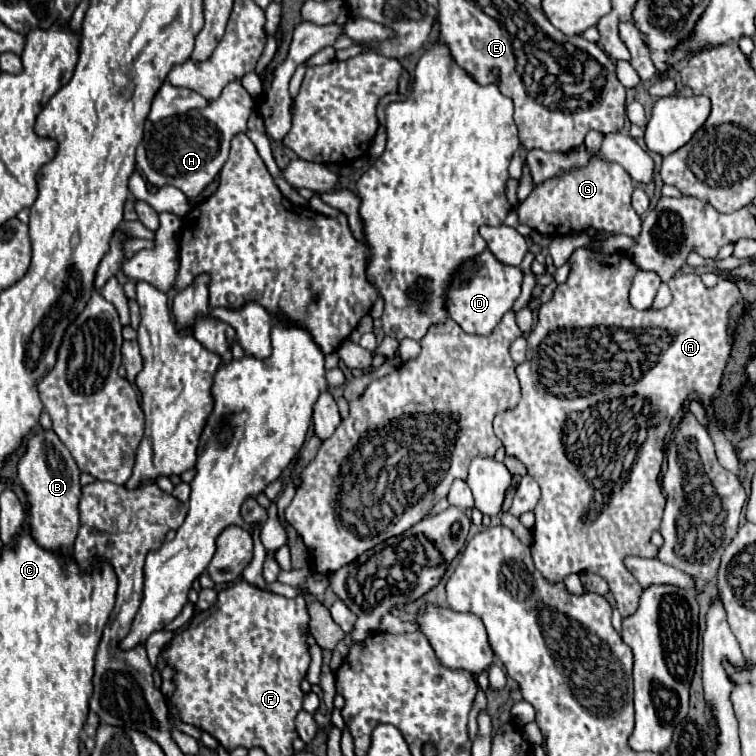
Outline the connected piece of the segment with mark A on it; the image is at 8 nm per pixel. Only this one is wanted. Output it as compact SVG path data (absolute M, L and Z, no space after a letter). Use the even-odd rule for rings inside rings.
M588 245L588 247L578 247L570 259L570 275L568 281L558 285L554 291L554 297L540 305L538 309L538 323L532 329L532 333L528 333L528 365L530 365L530 373L524 371L524 395L518 403L518 407L514 407L512 413L502 413L496 415L494 419L494 431L496 435L502 439L506 455L508 457L516 457L518 461L522 461L526 465L528 475L532 475L536 479L536 483L542 489L542 497L534 509L536 513L536 525L532 529L532 537L534 537L534 547L532 547L532 557L534 557L534 565L536 569L552 583L562 581L568 573L580 573L580 571L592 571L596 575L600 575L602 579L608 581L610 591L614 593L618 611L622 617L628 617L636 611L638 607L638 597L642 593L640 583L632 577L632 573L628 573L628 569L624 567L624 557L626 555L640 555L640 557L656 557L658 547L654 547L650 543L650 535L654 531L660 529L660 521L662 521L662 513L664 513L664 495L660 489L660 473L662 473L662 465L664 465L664 451L662 451L662 437L668 431L668 425L674 417L674 413L686 403L686 399L696 397L700 399L704 405L710 405L712 395L716 391L716 387L720 385L722 373L726 369L728 357L730 357L730 343L728 343L728 309L740 301L740 291L736 287L736 283L728 281L728 279L720 279L716 287L704 287L704 283L700 281L700 277L696 273L682 273L676 275L668 281L670 291L672 291L672 303L664 309L646 309L646 311L638 311L630 305L628 301L628 289L632 283L632 277L636 275L636 265L632 265L632 259L626 253L602 253L598 247ZM574 387L584 387L584 393L580 395L580 391L576 391L576 395L572 393Z

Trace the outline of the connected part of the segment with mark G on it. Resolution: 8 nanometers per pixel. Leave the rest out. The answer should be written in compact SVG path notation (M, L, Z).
M594 155L584 169L570 171L564 177L554 177L540 187L534 187L528 199L518 205L518 217L520 223L550 237L568 235L570 227L572 231L594 227L596 231L638 237L642 221L630 205L632 191L634 183L620 165L606 163Z

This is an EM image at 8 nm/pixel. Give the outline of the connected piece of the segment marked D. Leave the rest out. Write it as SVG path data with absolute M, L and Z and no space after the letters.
M488 249L478 257L466 261L458 273L454 275L450 289L448 289L448 313L450 317L466 331L488 335L500 323L504 313L512 309L512 303L520 295L522 285L522 271L518 267L510 267L500 263Z

